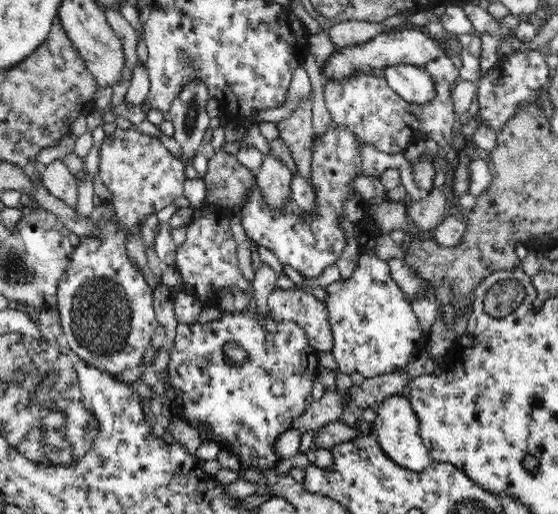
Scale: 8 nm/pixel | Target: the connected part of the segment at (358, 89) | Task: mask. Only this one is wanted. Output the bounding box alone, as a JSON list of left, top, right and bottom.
[324,57,458,153]

